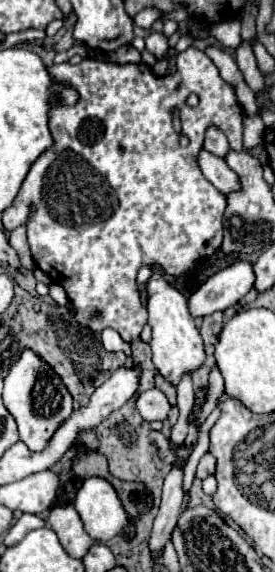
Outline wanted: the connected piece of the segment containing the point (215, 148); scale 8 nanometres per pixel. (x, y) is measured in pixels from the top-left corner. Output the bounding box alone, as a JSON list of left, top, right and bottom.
[203,128,231,158]

